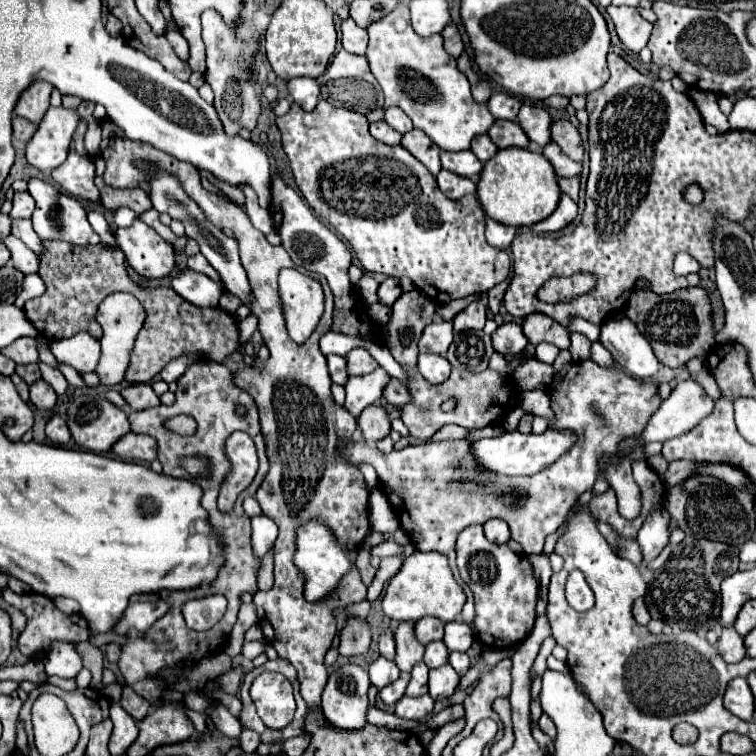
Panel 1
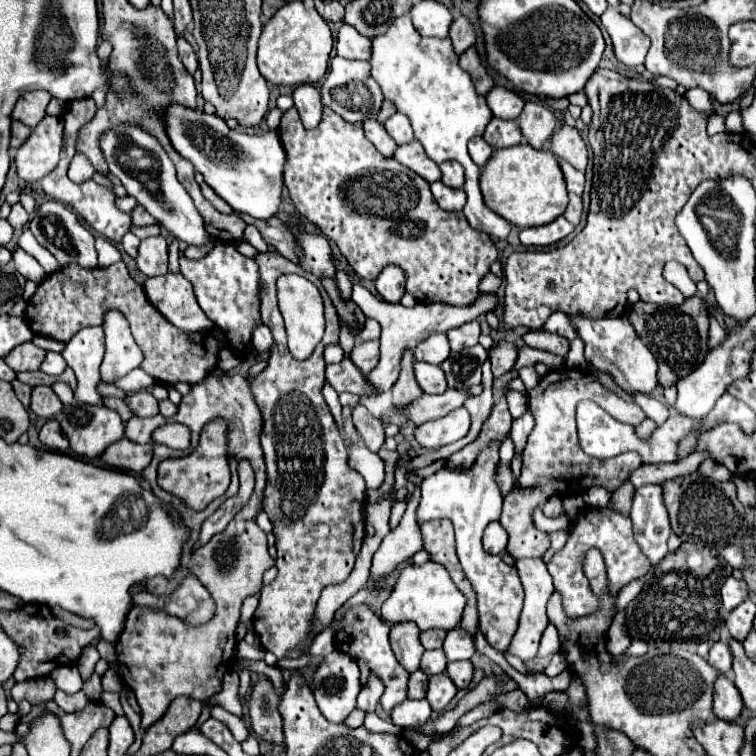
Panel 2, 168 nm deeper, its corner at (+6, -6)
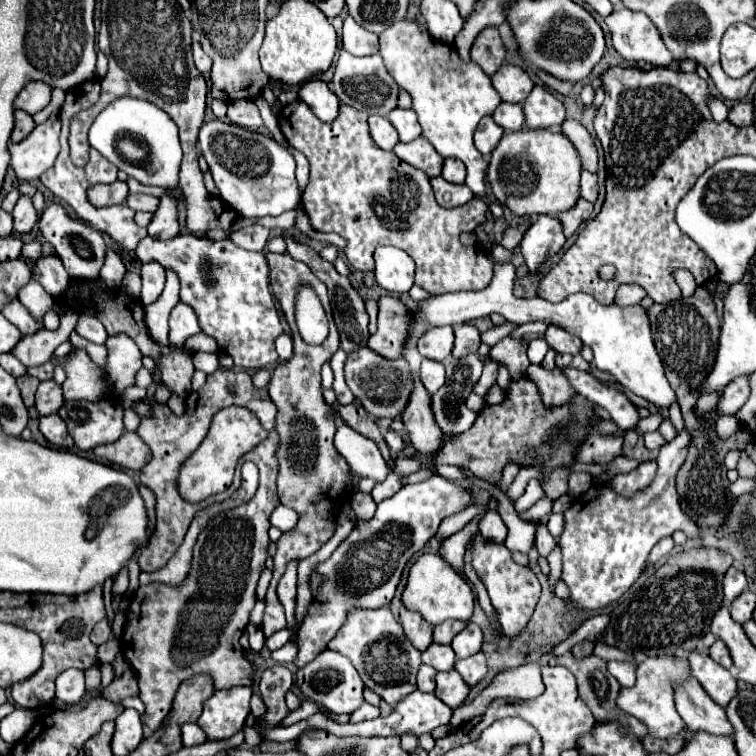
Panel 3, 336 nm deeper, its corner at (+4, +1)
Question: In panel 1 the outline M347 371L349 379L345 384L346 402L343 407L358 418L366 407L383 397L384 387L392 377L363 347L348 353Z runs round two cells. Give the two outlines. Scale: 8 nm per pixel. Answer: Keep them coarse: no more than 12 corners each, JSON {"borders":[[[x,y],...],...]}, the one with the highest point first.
{"borders":[[[363,347],[348,353],[349,376],[365,375],[378,367]],[[379,366],[349,376],[345,410],[360,413],[383,396],[392,377]]]}

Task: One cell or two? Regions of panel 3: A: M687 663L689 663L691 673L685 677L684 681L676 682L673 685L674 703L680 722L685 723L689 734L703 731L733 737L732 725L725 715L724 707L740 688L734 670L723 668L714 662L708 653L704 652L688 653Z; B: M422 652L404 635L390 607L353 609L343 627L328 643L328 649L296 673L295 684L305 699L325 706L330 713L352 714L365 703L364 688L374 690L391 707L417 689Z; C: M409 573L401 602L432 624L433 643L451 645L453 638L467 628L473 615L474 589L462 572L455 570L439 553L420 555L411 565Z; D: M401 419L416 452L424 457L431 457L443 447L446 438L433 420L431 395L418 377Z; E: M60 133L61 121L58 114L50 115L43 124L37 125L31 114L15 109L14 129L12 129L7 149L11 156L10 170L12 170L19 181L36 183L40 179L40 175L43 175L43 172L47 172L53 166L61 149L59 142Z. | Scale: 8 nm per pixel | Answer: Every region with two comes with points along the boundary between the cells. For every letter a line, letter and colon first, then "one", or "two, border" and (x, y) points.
A: two, border (690, 674), (694, 676), (705, 692), (723, 707)
B: two, border (328, 649), (343, 655), (356, 670), (365, 686)
C: two, border (468, 621), (451, 618), (432, 626)
D: one
E: two, border (37, 125), (26, 137), (17, 142), (10, 142)

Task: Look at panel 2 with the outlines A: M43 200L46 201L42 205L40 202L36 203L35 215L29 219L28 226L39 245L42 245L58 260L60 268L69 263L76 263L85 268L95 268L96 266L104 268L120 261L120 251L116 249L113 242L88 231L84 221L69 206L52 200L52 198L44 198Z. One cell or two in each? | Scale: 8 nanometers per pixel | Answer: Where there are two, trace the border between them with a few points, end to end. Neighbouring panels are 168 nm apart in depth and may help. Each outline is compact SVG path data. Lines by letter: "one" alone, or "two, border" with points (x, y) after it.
A: two, border (96, 235), (94, 237), (94, 247), (98, 265)

